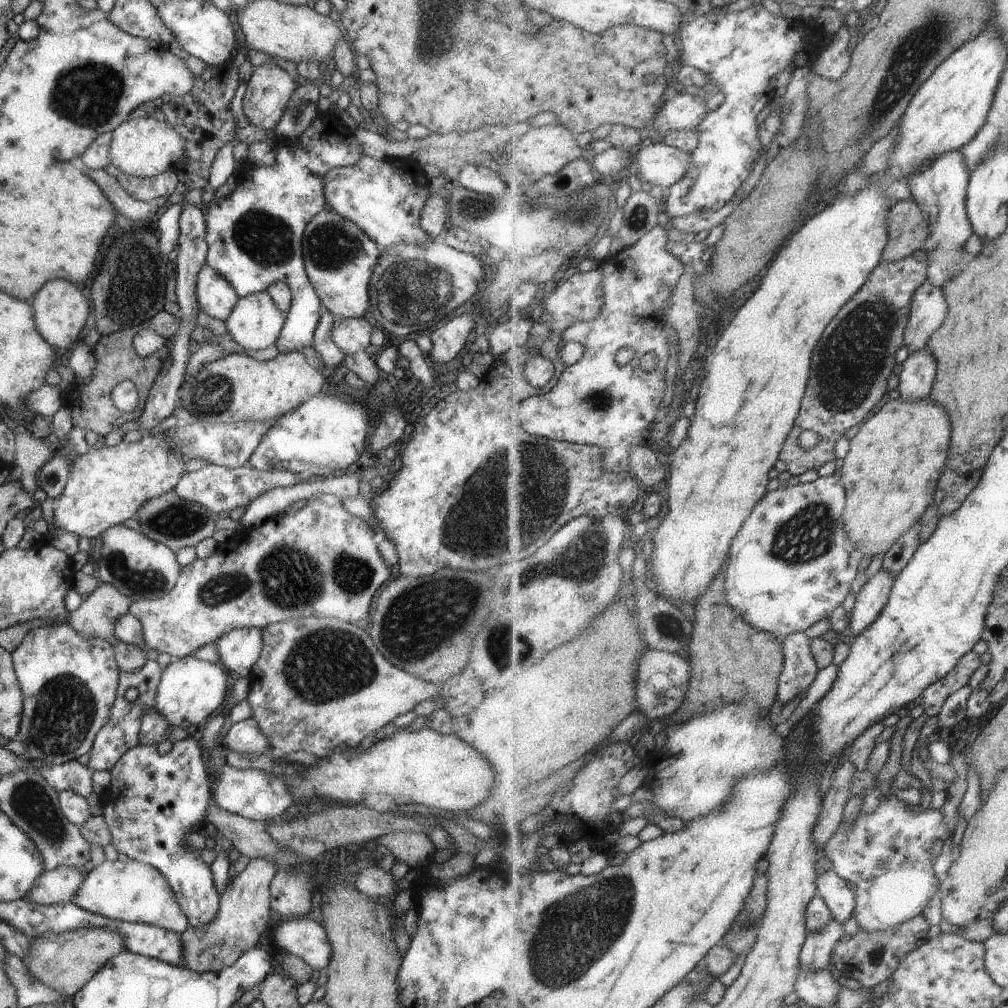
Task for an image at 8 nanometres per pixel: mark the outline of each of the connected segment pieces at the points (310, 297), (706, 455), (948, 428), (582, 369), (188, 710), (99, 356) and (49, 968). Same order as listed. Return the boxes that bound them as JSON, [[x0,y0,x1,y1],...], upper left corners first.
[[205,111,362,352],[649,170,912,606],[840,398,952,560],[521,226,685,474],[153,655,227,730],[62,311,179,439],[23,928,125,996]]

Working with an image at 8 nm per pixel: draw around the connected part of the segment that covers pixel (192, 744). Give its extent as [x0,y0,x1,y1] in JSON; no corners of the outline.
[104,735,218,926]

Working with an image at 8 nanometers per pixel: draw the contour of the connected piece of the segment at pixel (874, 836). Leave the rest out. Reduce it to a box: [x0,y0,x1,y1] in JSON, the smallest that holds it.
[822,794,949,933]

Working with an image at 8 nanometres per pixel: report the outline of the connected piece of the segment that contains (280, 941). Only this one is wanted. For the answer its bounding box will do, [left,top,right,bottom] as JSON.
[275,917,331,970]

